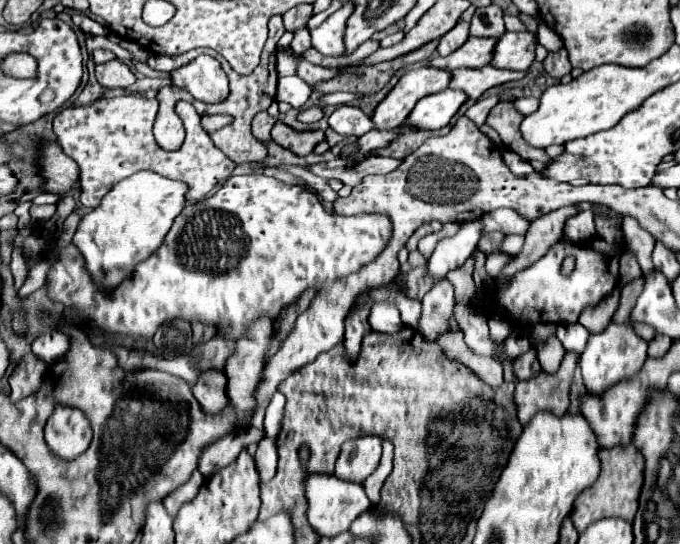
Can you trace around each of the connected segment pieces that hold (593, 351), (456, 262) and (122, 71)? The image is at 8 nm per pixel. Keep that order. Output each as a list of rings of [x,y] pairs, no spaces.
[[[611,323],[605,331],[591,335],[589,343],[581,355],[581,373],[585,387],[589,391],[605,391],[607,387],[613,387],[621,379],[629,379],[631,375],[639,373],[643,363],[647,359],[647,341],[643,341],[631,323]]]
[[[477,219],[471,223],[463,223],[453,237],[439,241],[437,249],[433,251],[433,255],[427,263],[429,275],[445,277],[449,271],[461,267],[473,255],[477,243],[481,239],[481,231],[483,231],[483,227]]]
[[[113,59],[109,63],[103,63],[103,65],[97,65],[95,67],[95,73],[97,73],[97,81],[103,85],[103,87],[109,87],[109,89],[115,89],[115,87],[129,87],[135,83],[135,75],[133,71],[119,59]]]

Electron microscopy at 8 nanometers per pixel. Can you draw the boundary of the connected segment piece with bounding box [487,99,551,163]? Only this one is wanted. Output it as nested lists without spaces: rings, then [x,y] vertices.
[[[511,99],[511,101],[501,101],[501,103],[497,103],[497,105],[491,109],[491,113],[489,113],[489,117],[487,117],[487,125],[491,125],[491,127],[499,133],[503,145],[505,145],[507,149],[515,151],[521,159],[525,159],[525,161],[533,161],[533,159],[535,159],[535,161],[541,161],[541,163],[549,163],[551,157],[545,153],[545,149],[531,147],[531,145],[527,145],[525,139],[521,137],[519,125],[521,125],[523,117],[525,117],[525,115],[521,115],[521,113],[513,107],[513,99]]]

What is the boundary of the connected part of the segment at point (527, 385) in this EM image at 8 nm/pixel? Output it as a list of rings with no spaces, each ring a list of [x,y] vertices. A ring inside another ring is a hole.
[[[567,353],[561,361],[561,367],[555,375],[539,373],[527,381],[515,385],[515,405],[517,419],[521,425],[527,425],[531,417],[543,409],[553,411],[555,415],[565,415],[569,409],[569,385],[573,379],[577,355]]]

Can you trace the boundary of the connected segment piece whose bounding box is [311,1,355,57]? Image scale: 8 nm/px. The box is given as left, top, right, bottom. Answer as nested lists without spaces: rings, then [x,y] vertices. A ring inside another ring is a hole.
[[[347,1],[337,13],[333,13],[329,19],[325,19],[325,23],[311,29],[311,45],[319,53],[335,57],[343,56],[345,52],[343,31],[345,31],[345,23],[353,9],[355,9],[355,3]]]

